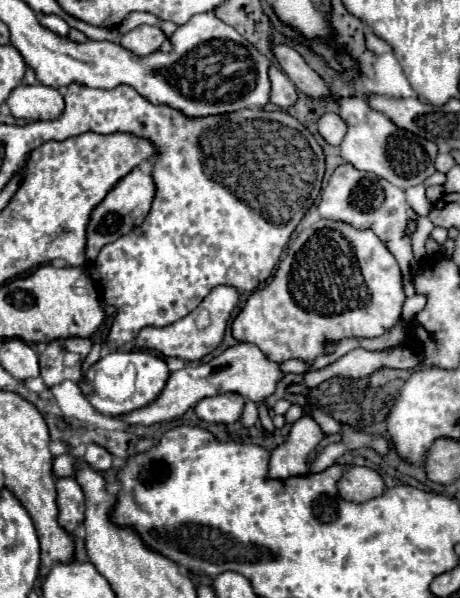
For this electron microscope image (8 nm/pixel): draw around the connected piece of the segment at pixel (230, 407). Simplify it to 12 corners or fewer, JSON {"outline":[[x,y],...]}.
{"outline":[[240,394],[200,400],[194,412],[204,422],[232,424],[242,416]]}

